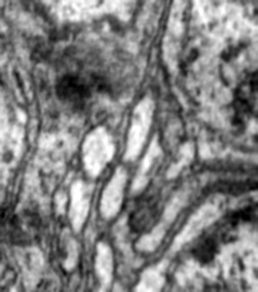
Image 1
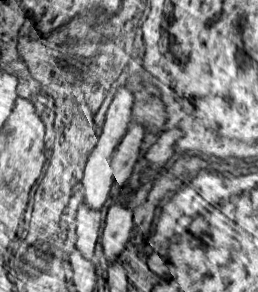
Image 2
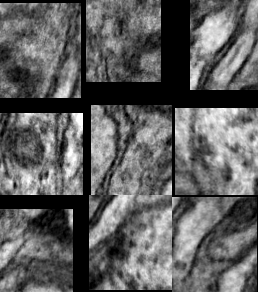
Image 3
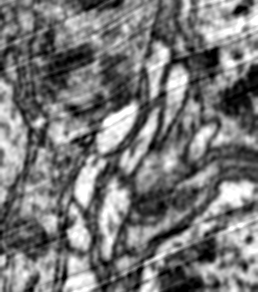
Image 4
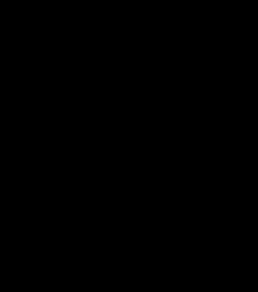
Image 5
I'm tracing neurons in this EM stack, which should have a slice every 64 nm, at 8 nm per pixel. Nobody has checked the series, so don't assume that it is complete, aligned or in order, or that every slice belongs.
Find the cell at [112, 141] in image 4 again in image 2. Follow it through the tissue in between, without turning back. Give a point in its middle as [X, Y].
[99, 170]

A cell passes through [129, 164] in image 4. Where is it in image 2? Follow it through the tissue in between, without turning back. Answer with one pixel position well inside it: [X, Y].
[119, 225]

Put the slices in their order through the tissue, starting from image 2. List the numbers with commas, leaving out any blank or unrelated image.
2, 1, 3, 4

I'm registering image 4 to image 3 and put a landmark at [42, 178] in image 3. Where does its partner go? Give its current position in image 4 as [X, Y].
[38, 259]

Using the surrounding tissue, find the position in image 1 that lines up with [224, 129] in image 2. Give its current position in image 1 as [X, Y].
[228, 141]

